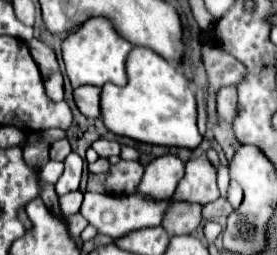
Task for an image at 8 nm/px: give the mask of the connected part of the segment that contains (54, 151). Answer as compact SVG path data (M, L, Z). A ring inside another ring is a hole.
M67 138L55 140L51 144L51 158L55 158L55 160L65 160L69 152L71 152L71 146L69 146L69 140Z

